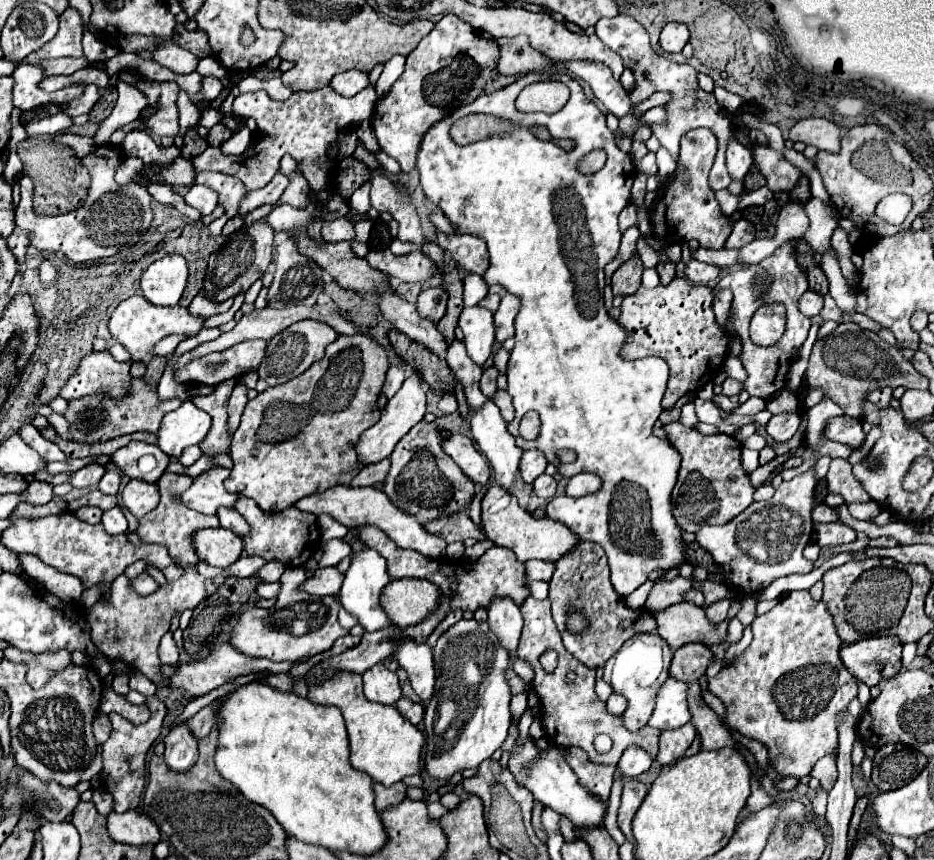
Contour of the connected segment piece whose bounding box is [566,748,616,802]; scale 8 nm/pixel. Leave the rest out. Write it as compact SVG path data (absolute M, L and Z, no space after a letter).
M568 748L566 760L568 760L570 768L574 770L574 774L578 776L578 782L582 782L582 786L586 786L592 794L598 794L598 798L602 798L602 802L608 802L616 768L598 766L594 762L590 762L586 752L580 748Z

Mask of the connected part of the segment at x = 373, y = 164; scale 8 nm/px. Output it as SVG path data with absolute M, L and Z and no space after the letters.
M358 144L358 148L356 148L356 152L354 152L354 158L356 160L360 160L360 162L364 162L370 170L378 170L380 166L378 166L378 160L362 146L362 144Z

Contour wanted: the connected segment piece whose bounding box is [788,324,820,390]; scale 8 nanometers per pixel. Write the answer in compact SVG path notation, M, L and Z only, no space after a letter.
M812 324L812 328L810 328L810 334L808 334L806 342L804 342L804 344L802 344L802 348L800 348L798 360L796 360L796 362L792 364L792 368L790 368L790 374L788 374L788 386L790 386L792 390L798 390L798 388L800 388L800 384L802 384L802 376L804 376L804 372L806 372L808 356L810 356L810 350L812 350L814 342L816 342L818 328L820 328L820 324Z

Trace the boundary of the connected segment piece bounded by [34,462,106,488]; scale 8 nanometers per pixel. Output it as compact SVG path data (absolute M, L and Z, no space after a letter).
M94 462L94 464L82 468L82 470L74 472L74 474L58 474L58 476L35 474L34 477L37 481L50 482L52 486L62 484L62 482L68 482L68 484L72 484L74 488L90 488L90 486L96 486L96 484L102 480L104 472L106 472L106 468L104 468L102 464L98 464L98 462Z

